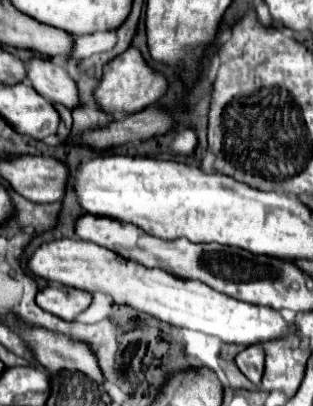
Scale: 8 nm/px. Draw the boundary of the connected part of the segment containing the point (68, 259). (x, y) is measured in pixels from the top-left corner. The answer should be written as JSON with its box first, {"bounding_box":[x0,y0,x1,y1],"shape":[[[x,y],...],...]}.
{"bounding_box":[26,238,292,344],"shape":[[[62,238],[40,244],[28,256],[26,266],[34,276],[44,278],[48,282],[58,282],[88,292],[110,294],[118,304],[132,306],[138,312],[150,314],[178,328],[216,336],[226,344],[256,344],[292,332],[292,324],[282,320],[276,310],[234,300],[222,292],[212,290],[210,286],[204,286],[204,282],[182,280],[164,270],[138,266],[134,262],[128,262],[126,258],[120,258],[112,250],[76,238]]]}

